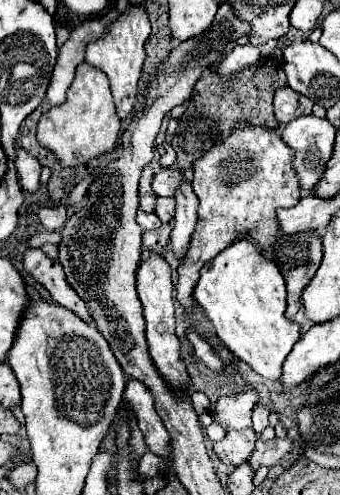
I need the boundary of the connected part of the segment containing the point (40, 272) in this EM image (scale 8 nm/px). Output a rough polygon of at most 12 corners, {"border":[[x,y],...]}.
{"border":[[27,249],[23,267],[57,305],[91,321],[85,301],[65,281],[61,263]]}

